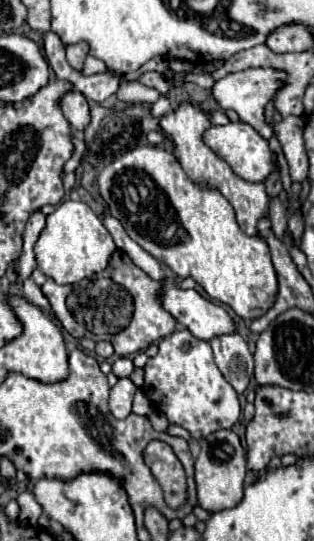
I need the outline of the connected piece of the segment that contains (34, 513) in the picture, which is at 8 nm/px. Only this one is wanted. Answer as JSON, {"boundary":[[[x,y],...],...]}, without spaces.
{"boundary":[[[24,491],[18,495],[18,505],[20,505],[20,515],[18,515],[18,525],[38,525],[38,519],[42,515],[42,507],[40,503],[34,499],[34,495],[30,491]]]}

